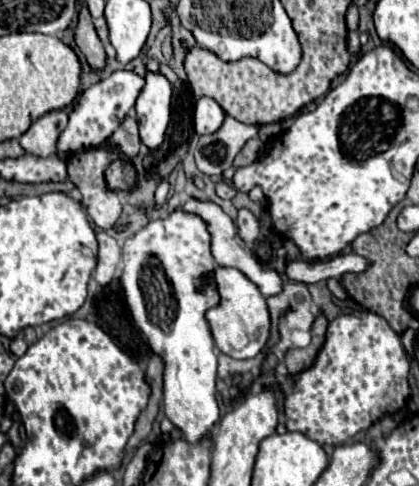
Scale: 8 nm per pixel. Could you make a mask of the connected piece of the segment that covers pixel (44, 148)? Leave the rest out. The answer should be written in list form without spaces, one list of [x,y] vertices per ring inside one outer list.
[[[51,111],[37,119],[29,131],[25,131],[19,137],[21,147],[27,153],[39,155],[39,157],[51,157],[57,153],[57,141],[63,133],[63,127],[67,127],[67,113],[65,111]]]

